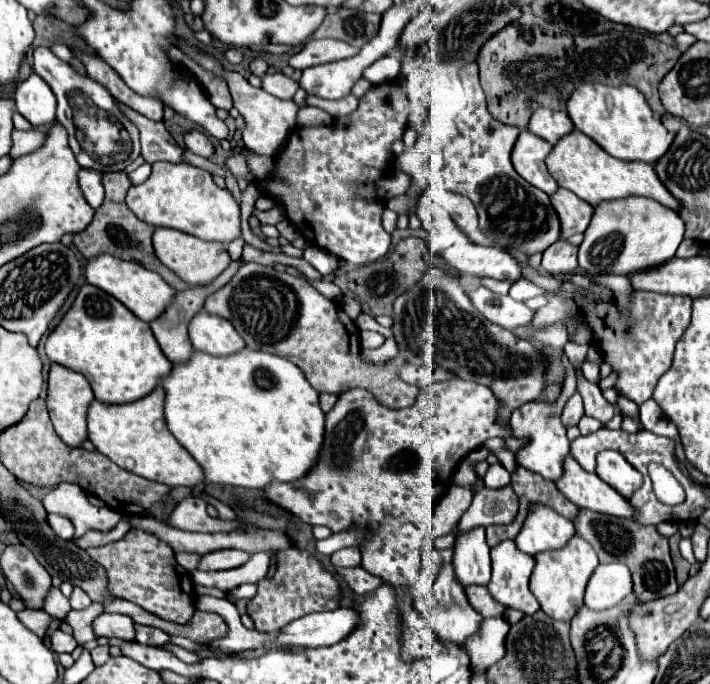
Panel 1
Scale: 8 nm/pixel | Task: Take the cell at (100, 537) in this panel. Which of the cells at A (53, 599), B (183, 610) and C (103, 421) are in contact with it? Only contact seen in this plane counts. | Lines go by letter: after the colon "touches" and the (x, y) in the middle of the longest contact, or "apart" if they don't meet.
A: apart
B: touches (110, 542)
C: apart

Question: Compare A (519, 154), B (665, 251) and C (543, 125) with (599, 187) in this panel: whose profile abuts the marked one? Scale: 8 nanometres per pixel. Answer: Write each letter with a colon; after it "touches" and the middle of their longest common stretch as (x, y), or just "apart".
A: touches (548, 170)
B: touches (640, 195)
C: touches (564, 136)

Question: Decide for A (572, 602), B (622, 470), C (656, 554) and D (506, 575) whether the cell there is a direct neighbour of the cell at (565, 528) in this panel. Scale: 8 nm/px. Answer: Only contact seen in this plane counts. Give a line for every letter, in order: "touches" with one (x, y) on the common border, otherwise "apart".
A: touches (556, 549)
B: apart
C: touches (574, 527)
D: touches (521, 549)

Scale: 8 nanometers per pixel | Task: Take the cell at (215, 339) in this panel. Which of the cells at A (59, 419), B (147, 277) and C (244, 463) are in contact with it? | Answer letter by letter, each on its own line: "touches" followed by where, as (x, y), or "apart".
A: apart
B: apart
C: touches (219, 356)

